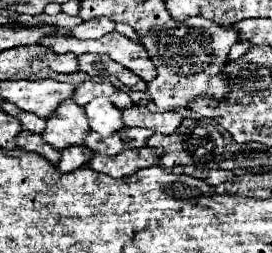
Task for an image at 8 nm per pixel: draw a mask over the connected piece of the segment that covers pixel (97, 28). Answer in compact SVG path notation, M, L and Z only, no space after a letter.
M91 19L91 21L83 21L77 27L67 29L69 35L77 37L77 39L99 39L111 31L115 31L115 21L111 19Z

